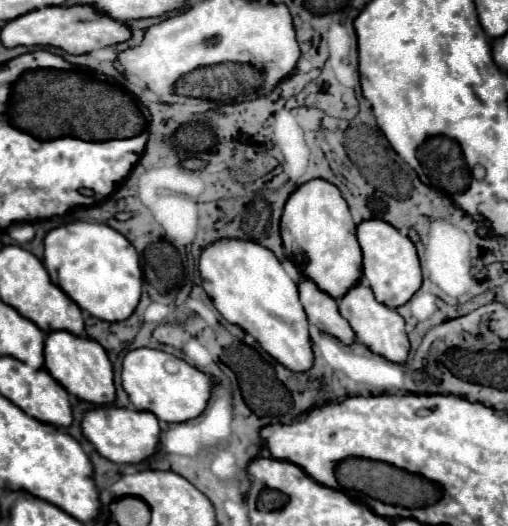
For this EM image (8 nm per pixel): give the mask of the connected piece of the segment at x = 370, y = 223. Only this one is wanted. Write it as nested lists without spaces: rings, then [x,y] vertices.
[[[363,220],[357,226],[357,240],[363,250],[363,280],[373,288],[375,298],[389,308],[405,304],[421,286],[421,266],[415,244],[385,220]]]

